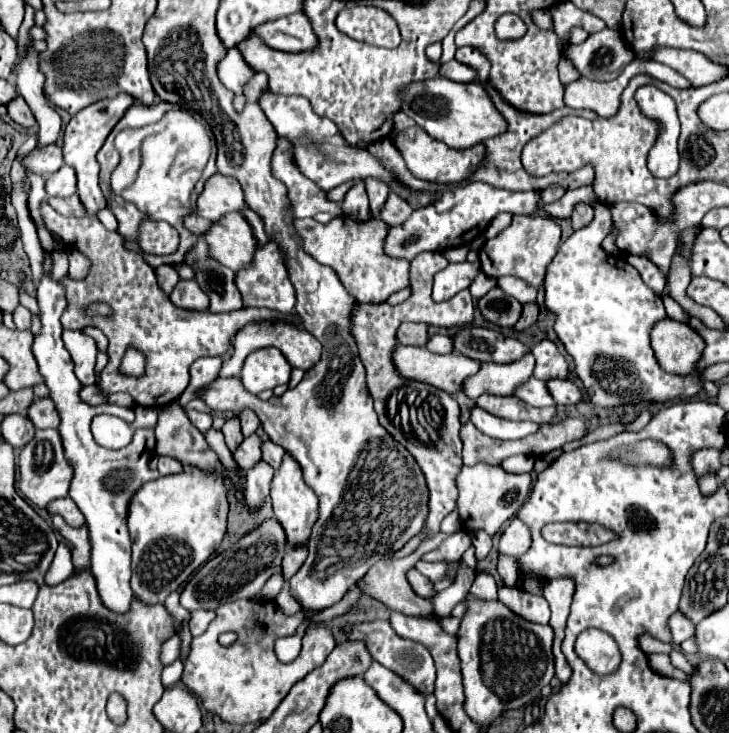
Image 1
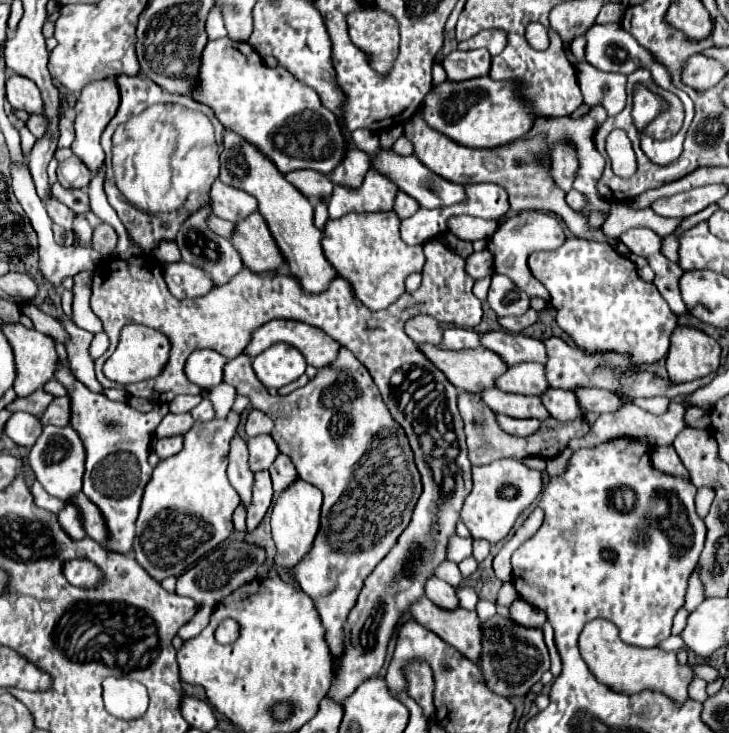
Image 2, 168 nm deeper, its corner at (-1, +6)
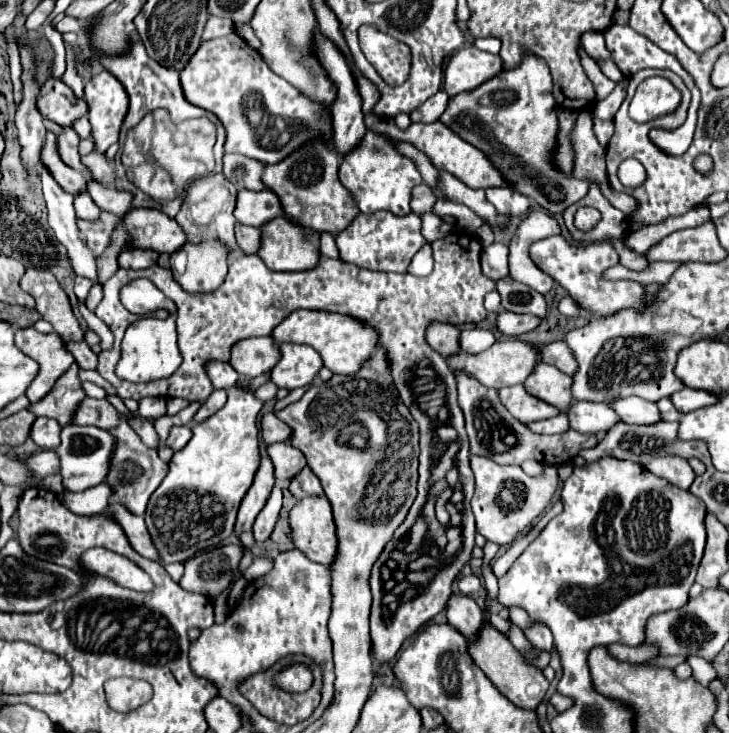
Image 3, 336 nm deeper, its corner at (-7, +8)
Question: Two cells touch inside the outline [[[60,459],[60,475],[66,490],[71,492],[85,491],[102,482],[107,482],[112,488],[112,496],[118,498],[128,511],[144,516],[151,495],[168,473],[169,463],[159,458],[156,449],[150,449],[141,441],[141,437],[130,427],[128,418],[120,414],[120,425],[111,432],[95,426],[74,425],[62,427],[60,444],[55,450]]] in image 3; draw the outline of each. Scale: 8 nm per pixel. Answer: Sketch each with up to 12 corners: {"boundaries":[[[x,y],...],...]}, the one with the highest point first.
{"boundaries":[[[120,414],[107,482],[128,511],[144,516],[168,473]],[[62,427],[54,451],[65,489],[85,491],[111,469],[114,435]]]}

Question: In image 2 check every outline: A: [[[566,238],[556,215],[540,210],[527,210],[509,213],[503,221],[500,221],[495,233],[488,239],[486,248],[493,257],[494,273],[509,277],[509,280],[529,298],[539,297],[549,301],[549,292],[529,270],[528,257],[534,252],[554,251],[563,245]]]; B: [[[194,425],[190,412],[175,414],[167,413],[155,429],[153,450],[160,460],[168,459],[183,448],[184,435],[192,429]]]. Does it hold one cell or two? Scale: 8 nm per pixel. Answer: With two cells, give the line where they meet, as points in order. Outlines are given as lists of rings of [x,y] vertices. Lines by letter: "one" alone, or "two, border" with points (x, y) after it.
A: one
B: two, border (183, 436), (175, 435), (156, 439)

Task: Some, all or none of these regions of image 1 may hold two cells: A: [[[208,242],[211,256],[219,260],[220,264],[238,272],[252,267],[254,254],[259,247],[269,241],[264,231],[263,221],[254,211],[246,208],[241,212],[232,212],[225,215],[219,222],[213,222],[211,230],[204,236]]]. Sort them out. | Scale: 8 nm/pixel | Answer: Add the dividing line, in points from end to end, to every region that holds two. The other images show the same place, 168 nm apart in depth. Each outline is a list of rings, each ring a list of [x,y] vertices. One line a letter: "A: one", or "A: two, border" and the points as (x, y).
A: two, border (240, 213), (253, 230), (259, 246)

